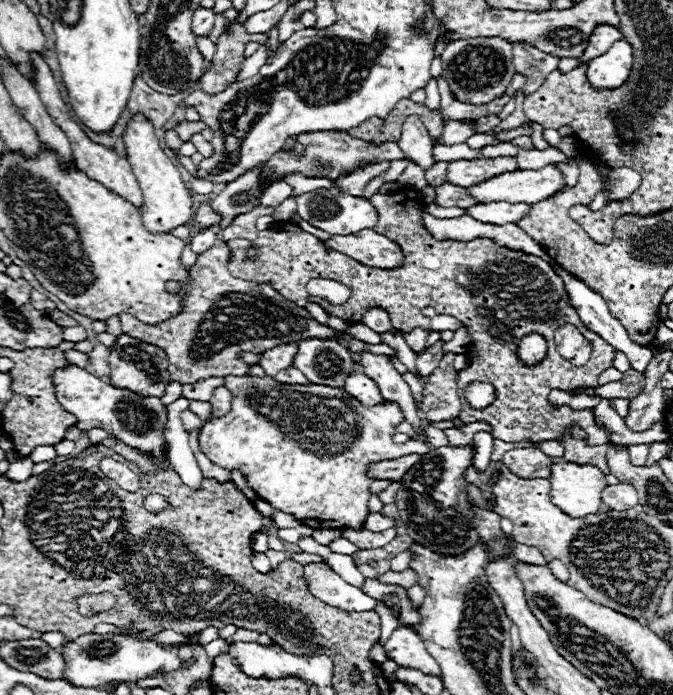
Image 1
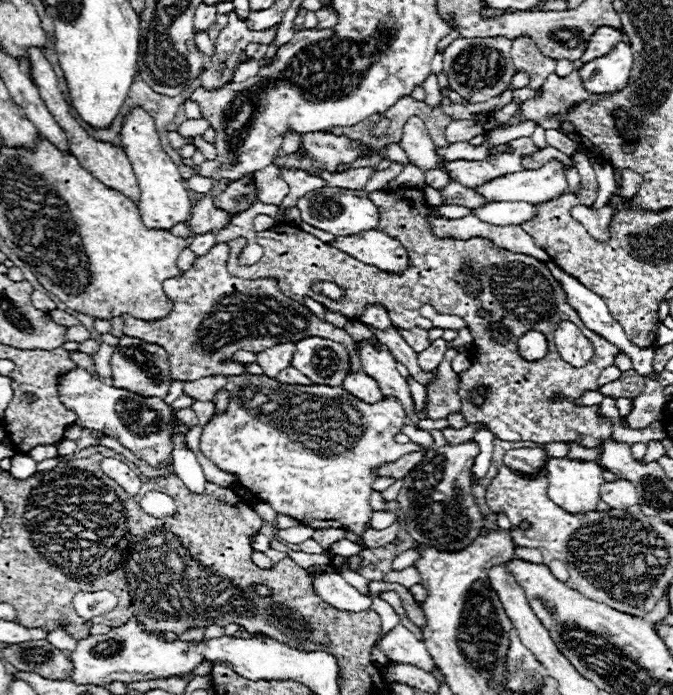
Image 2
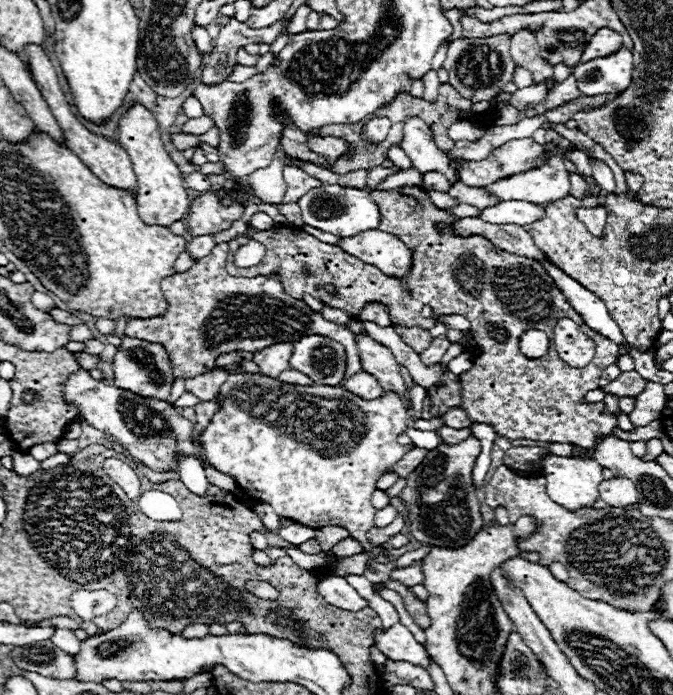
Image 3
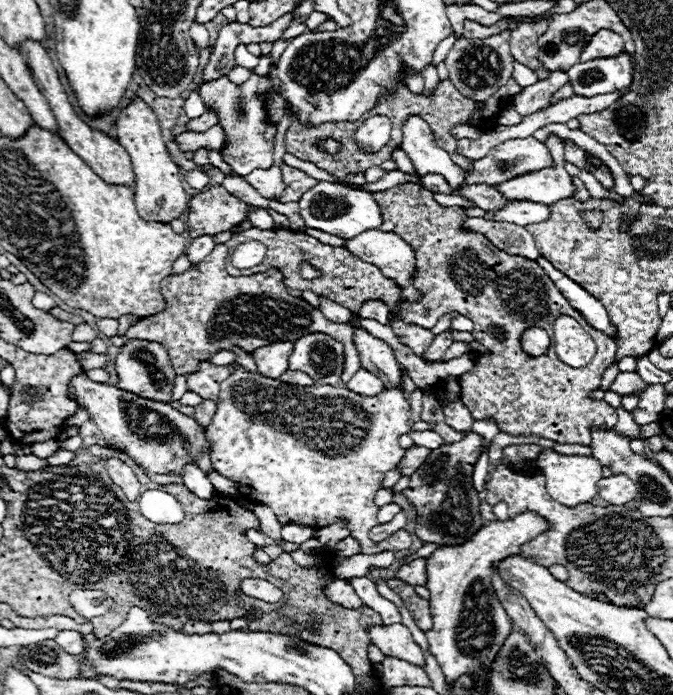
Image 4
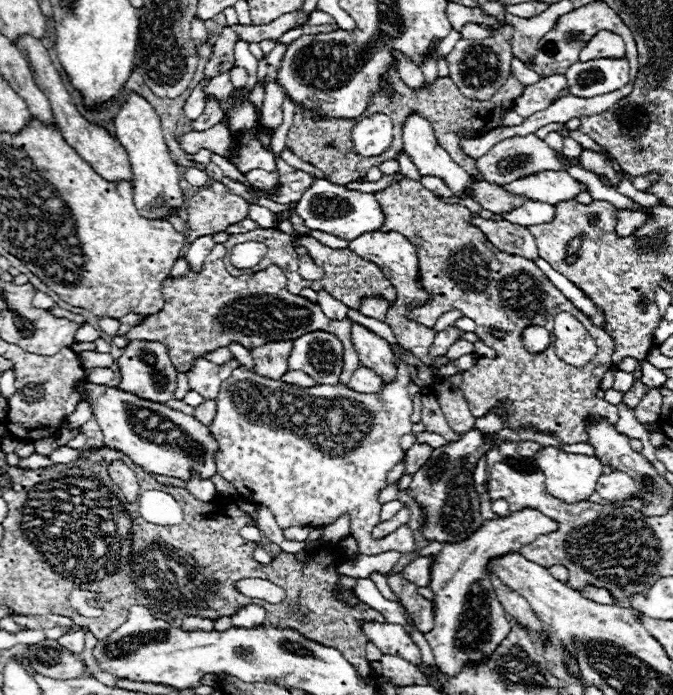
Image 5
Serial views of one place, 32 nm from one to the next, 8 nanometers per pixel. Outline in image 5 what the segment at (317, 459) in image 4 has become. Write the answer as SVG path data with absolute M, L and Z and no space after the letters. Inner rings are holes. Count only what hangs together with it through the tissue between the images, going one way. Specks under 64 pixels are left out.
M398 362L398 380L394 384L384 384L376 394L360 394L344 384L298 388L282 380L264 378L246 368L236 368L220 386L220 394L216 398L218 412L212 426L208 426L210 434L218 440L216 472L232 482L248 502L268 506L280 528L298 524L328 526L342 514L348 514L352 536L360 544L360 554L380 554L386 550L412 552L414 534L406 526L386 536L386 544L370 536L372 528L380 522L378 492L386 488L388 470L404 458L404 450L398 440L408 434L412 426L412 400L406 390L408 380L408 366L402 362Z

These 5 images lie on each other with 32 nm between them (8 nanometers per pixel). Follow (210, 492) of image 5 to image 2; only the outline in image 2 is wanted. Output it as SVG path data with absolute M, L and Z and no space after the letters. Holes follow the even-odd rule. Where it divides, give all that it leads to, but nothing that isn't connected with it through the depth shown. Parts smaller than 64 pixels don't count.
M172 434L172 470L178 474L178 478L194 492L204 490L204 472L200 464L196 462L196 456L186 448L186 438L182 434Z

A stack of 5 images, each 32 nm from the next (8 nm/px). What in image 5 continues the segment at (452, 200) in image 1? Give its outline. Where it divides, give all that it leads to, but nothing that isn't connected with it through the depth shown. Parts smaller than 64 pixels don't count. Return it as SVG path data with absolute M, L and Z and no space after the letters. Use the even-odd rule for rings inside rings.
M476 182L476 186L472 186L472 194L470 196L484 210L490 210L490 212L506 212L506 210L510 210L510 208L520 206L522 202L526 202L526 198L510 196L500 186L488 184L488 182Z

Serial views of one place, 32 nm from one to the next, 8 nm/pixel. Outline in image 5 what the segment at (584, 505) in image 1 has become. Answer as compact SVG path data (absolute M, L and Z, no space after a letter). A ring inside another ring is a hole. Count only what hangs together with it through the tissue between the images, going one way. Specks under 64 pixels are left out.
M554 446L542 448L534 460L546 476L548 494L562 502L588 500L602 474L602 462L596 456L566 454Z

